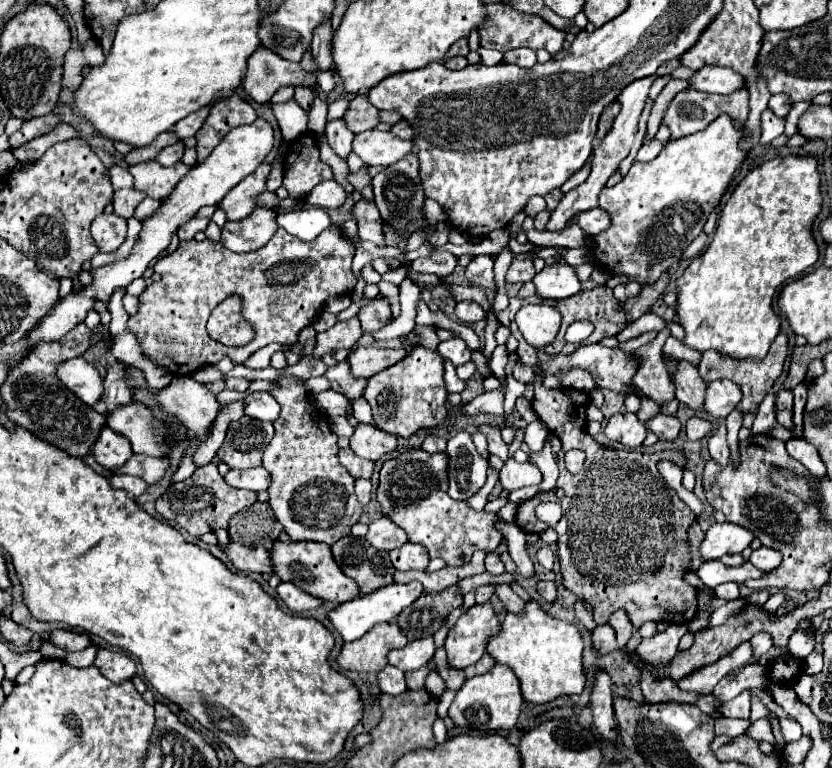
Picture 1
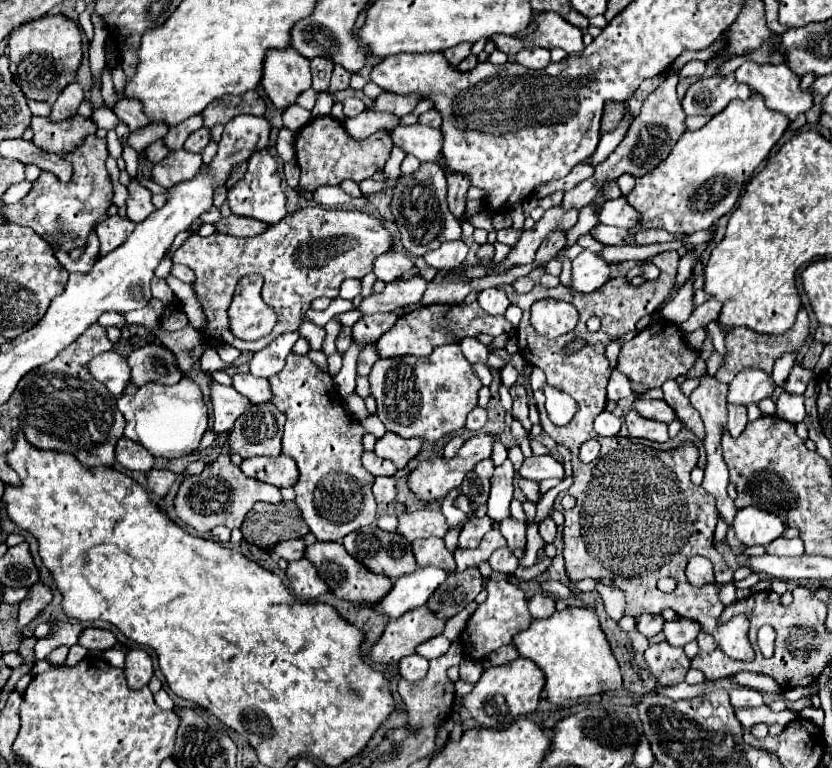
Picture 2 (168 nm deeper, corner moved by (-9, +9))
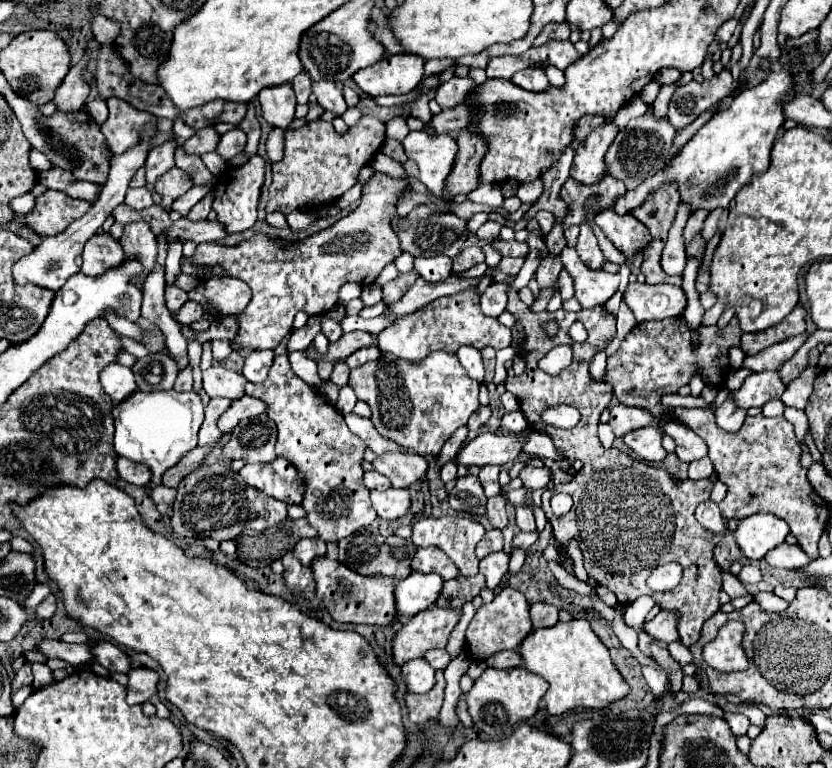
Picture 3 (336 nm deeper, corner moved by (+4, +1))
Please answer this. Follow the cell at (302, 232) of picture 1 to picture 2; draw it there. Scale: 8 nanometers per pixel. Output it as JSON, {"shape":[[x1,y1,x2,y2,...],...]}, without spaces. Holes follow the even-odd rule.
{"shape":[[262,149,258,153,254,153,248,161,248,171,246,175,228,191,228,199,230,199,230,209,236,215,244,215,244,217,252,217,258,219,266,225,274,225,280,219,286,217,286,197,284,191,280,187,280,175,278,175,278,163,276,159,268,153,268,149]]}

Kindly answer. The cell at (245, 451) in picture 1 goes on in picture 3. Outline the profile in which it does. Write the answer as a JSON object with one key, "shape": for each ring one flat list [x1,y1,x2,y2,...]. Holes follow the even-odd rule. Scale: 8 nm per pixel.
{"shape":[[265,413,245,419,231,431,227,445,223,447,223,457,231,461,241,459,245,463,269,463,277,457,275,437,277,427]]}

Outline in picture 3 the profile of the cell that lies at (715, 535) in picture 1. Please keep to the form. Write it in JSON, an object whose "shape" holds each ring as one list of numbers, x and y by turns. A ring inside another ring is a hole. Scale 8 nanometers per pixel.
{"shape":[[755,513,745,519,739,519,739,525,735,529,735,543,741,549,741,553,757,561,773,547,781,545,789,533,789,527,783,519,777,519,775,515]]}

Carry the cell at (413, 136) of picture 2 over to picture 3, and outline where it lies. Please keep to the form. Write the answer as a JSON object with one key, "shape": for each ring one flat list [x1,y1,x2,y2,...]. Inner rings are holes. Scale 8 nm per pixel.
{"shape":[[425,129,409,131,409,135,401,141,405,155,415,161,419,169,419,181,427,185,427,189,441,197,445,179,451,171,457,143,451,135,429,135]]}

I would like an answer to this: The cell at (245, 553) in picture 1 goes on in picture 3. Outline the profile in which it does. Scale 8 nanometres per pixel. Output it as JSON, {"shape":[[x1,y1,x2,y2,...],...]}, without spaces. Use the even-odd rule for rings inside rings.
{"shape":[[301,539,301,541,293,547,293,555,295,555,303,565,309,565,313,557,325,555,325,543,317,541,317,539]]}

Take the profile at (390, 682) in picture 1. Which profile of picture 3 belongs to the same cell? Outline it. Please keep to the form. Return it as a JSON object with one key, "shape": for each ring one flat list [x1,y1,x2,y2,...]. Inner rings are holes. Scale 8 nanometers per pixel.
{"shape":[[411,659,401,667,401,677,411,693,425,693,435,683,435,669,423,659]]}

